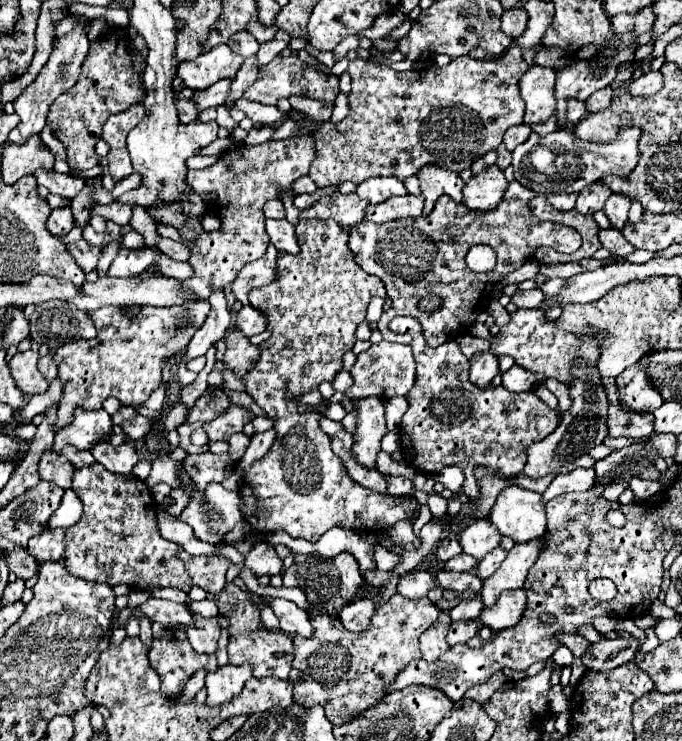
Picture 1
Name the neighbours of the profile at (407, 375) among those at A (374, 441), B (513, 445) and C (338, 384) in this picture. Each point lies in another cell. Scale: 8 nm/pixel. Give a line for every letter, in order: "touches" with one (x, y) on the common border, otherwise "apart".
A: touches (371, 395)
B: touches (415, 369)
C: touches (352, 382)

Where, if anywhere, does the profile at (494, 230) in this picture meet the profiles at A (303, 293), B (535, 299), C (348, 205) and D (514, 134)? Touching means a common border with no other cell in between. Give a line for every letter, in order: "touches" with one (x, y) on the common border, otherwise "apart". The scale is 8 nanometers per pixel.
A: touches (362, 267)
B: apart
C: touches (356, 224)
D: apart

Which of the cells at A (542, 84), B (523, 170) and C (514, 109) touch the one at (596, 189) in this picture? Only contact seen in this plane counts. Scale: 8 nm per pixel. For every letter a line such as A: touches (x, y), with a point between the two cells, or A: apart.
A: apart
B: touches (589, 185)
C: apart

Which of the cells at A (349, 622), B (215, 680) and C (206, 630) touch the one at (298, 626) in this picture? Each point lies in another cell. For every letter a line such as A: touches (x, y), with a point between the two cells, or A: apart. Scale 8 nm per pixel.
A: apart
B: apart
C: apart

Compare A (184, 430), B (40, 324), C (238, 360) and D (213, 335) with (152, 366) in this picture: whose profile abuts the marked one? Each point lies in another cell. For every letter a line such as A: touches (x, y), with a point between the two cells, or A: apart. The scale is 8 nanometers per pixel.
A: apart
B: touches (82, 338)
C: apart
D: touches (200, 326)

